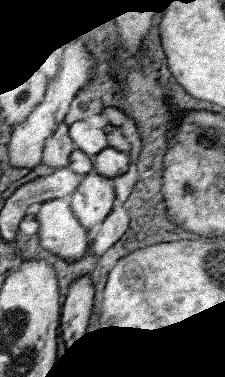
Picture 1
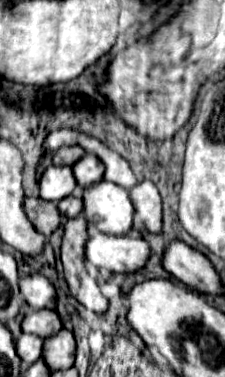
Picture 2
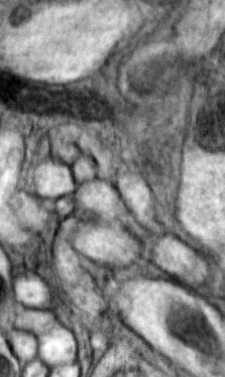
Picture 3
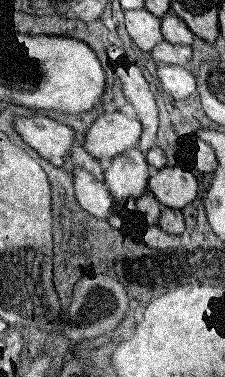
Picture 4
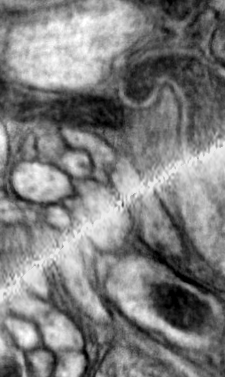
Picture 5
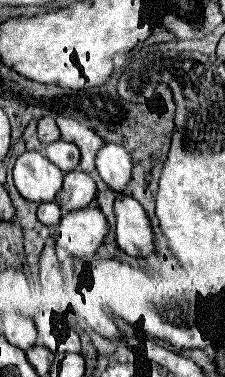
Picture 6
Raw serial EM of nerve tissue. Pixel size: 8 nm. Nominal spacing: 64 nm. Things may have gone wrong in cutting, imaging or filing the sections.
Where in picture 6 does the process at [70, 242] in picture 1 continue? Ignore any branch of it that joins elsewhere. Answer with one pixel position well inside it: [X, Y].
[81, 232]

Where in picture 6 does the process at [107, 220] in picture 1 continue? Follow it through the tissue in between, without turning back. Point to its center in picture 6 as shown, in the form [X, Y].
[113, 162]

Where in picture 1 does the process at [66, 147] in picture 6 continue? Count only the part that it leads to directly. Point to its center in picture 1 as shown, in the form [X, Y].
[111, 163]

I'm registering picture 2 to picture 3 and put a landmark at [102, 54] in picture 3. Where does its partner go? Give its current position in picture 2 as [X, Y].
[104, 53]

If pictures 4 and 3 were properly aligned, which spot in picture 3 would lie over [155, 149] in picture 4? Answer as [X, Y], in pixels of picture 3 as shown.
[60, 217]

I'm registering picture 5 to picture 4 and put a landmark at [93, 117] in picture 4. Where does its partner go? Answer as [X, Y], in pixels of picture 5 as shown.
[128, 252]

